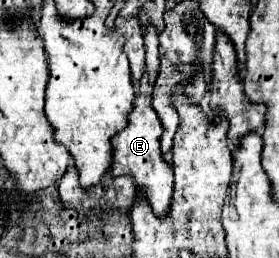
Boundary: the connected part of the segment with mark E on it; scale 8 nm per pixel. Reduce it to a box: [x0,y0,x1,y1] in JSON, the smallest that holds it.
[112,24,174,216]

